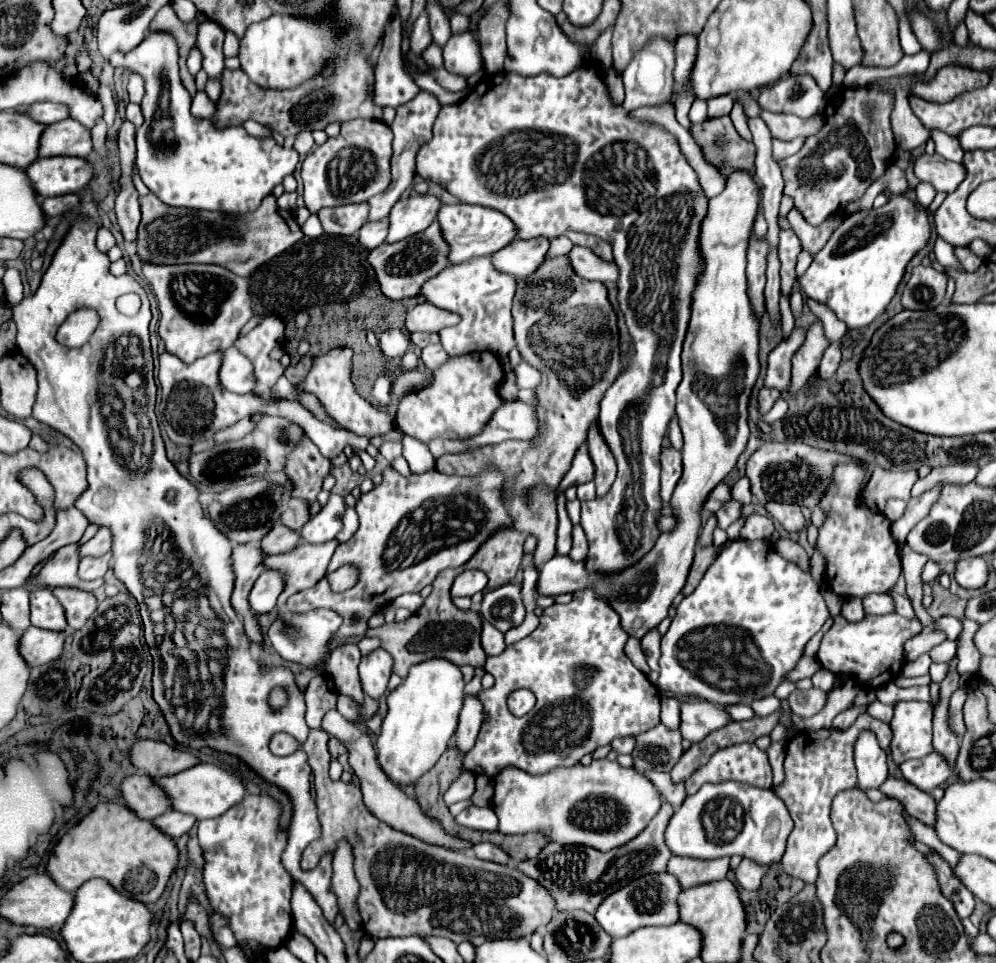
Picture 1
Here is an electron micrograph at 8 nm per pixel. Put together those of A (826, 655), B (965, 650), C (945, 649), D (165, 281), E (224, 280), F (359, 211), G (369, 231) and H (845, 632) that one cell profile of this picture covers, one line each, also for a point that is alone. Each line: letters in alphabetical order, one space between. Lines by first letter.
A H
B
C
D E
F
G

